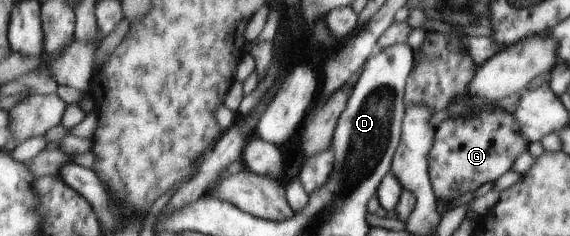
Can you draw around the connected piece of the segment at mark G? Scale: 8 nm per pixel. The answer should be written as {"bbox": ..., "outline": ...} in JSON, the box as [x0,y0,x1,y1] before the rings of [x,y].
{"bbox":[429,110,527,202],"outline":[[[505,110],[475,112],[464,119],[447,119],[435,128],[434,145],[429,156],[430,186],[434,198],[451,202],[465,192],[481,192],[483,184],[493,183],[509,166],[517,154],[527,150],[525,138],[519,136],[514,116]]]}

